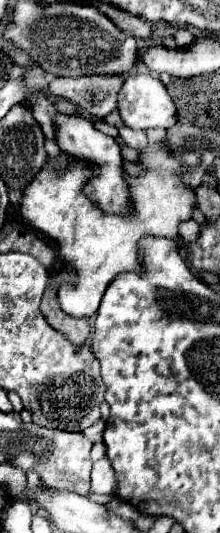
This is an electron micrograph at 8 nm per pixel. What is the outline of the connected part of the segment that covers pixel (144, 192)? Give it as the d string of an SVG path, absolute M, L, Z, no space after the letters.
M167 129L147 131L147 149L139 153L139 165L143 171L131 177L123 169L123 179L129 187L131 209L129 215L103 213L85 193L85 185L99 175L99 167L77 157L67 157L63 151L53 159L47 157L47 165L33 177L33 181L23 189L23 199L19 213L23 221L43 235L51 237L59 245L61 269L75 269L75 281L63 281L59 285L57 297L61 309L75 319L93 317L99 309L101 297L109 283L123 271L141 273L143 255L139 241L147 235L165 237L179 243L179 223L189 221L197 209L195 187L187 185L181 175L185 169L179 161L173 161L167 149Z

